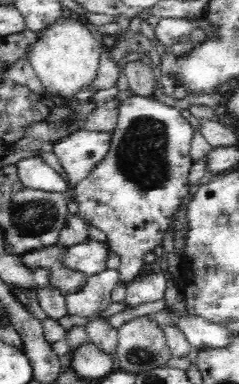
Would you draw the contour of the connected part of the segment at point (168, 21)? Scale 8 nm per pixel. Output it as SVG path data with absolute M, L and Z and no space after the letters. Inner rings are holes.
M161 18L155 26L155 38L162 46L174 45L181 36L190 36L195 29L201 29L207 37L214 37L217 34L217 27L209 25L204 19L199 20L177 20L175 18Z

